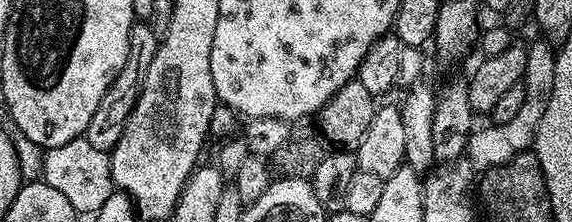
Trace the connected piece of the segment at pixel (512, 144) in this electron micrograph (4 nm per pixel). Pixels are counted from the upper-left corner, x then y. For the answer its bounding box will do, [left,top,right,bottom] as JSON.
[466,39,556,173]

